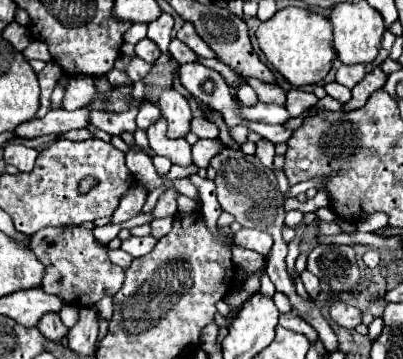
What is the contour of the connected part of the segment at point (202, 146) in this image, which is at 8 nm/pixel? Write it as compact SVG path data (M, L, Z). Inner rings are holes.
M198 140L192 146L192 160L196 166L204 166L208 168L208 162L214 154L218 154L218 150L222 150L220 144L216 144L214 140Z

